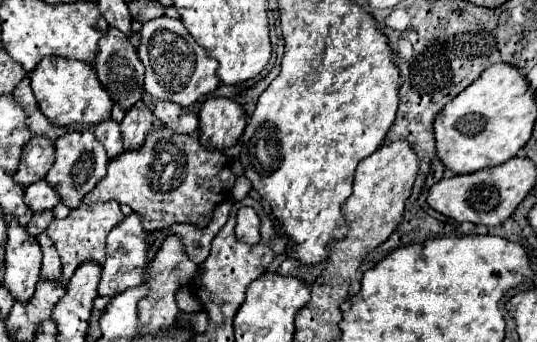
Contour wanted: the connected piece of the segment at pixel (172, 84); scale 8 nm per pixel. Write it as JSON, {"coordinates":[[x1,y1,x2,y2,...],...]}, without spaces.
{"coordinates":[[157,17,147,21,141,29,141,45,137,53,145,65,145,91,157,99,173,101,181,107,191,107,219,87,215,75,217,61,209,59,205,49,193,41,185,25,177,19]]}

